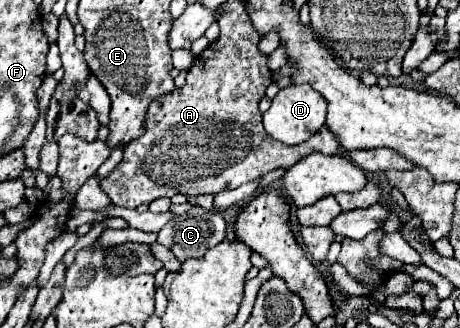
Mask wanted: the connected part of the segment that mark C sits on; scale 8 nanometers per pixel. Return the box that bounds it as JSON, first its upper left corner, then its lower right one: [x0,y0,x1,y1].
[157,207,227,261]

